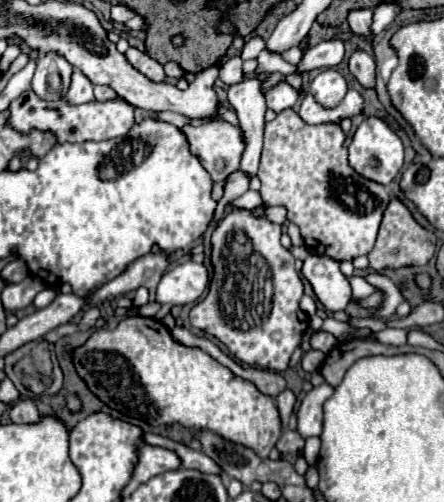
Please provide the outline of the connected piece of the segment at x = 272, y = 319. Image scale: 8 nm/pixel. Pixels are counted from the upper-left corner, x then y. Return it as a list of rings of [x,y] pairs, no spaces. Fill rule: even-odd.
[[[230,208],[212,232],[210,262],[212,276],[208,294],[190,310],[190,324],[218,338],[240,362],[248,366],[260,366],[270,372],[284,372],[290,364],[290,356],[294,354],[304,332],[308,330],[308,316],[300,310],[304,284],[296,274],[294,256],[280,244],[280,226],[268,222],[266,218],[254,216],[250,210]],[[240,242],[246,242],[246,246],[250,246],[250,250],[258,252],[262,258],[236,258],[238,248],[242,248]]]

